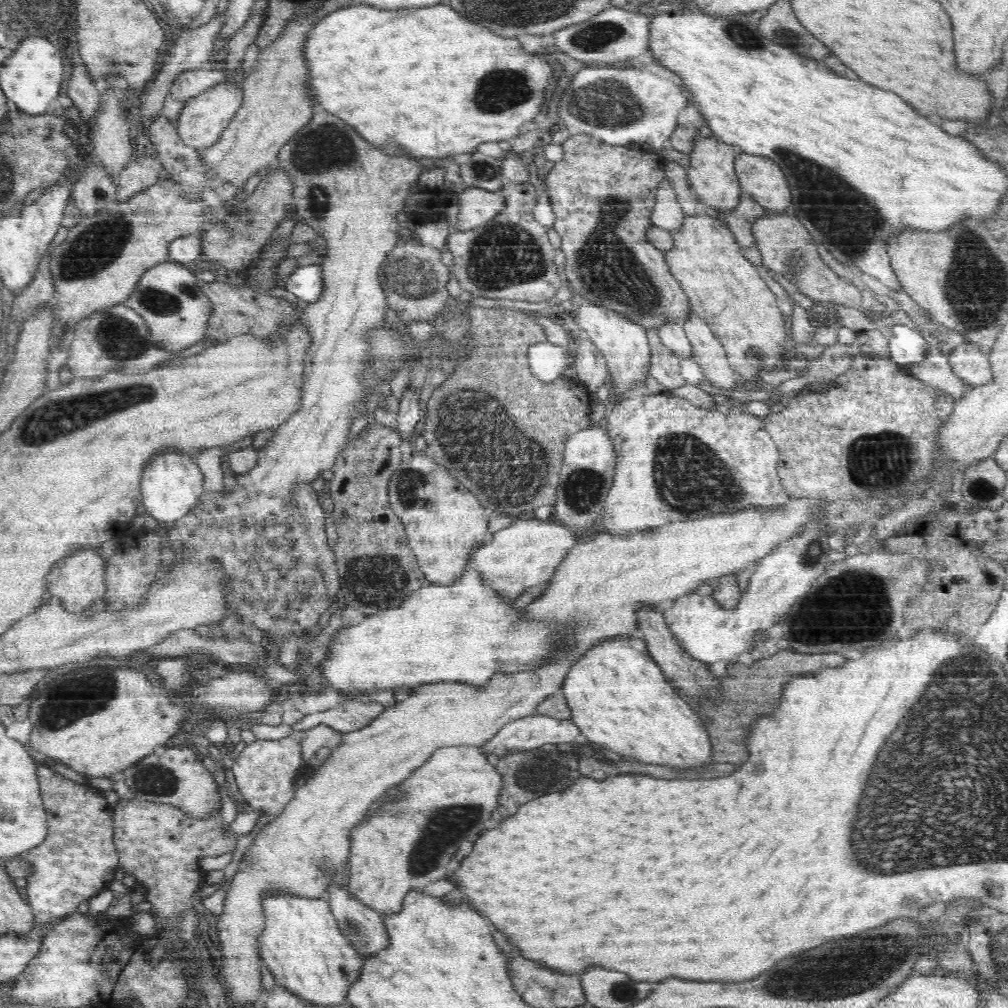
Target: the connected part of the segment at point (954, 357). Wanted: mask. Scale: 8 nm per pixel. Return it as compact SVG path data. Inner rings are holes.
M960 344L948 354L952 371L970 387L982 386L993 380L988 353L977 345Z

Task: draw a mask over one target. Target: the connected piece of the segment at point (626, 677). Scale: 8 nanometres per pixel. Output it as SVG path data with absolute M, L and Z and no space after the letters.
M632 635L616 636L610 639L604 639L595 647L588 649L583 656L578 659L569 670L567 677L561 685L564 698L568 707L570 707L571 721L578 725L581 733L588 738L588 742L594 745L602 746L602 748L612 755L620 755L624 758L633 759L634 761L644 762L644 764L658 764L658 766L668 766L668 768L678 768L678 770L688 770L688 768L706 768L710 766L713 760L713 743L712 737L709 735L708 725L698 716L697 712L690 707L675 691L672 684L662 672L661 665L650 656L646 643L641 639Z

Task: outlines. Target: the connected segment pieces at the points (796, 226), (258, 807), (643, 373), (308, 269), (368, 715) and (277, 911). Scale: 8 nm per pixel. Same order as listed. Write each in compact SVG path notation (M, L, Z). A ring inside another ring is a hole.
M784 213L766 216L759 219L753 225L754 239L756 247L762 255L762 262L773 274L779 274L783 278L788 278L788 283L797 290L798 293L808 296L812 301L830 302L840 304L848 308L860 310L860 300L858 300L858 287L852 283L846 283L842 277L836 275L828 265L822 261L816 245L810 240L810 233L805 226L794 216ZM790 256L799 256L795 264L795 275L790 275L790 269L786 262Z
M291 737L279 740L260 740L247 744L246 748L234 756L229 763L236 784L244 800L252 806L254 812L262 815L270 813L275 818L294 796L294 778L300 770L306 770L306 763L302 758L301 744Z
M584 302L574 314L576 324L584 329L590 341L605 356L609 376L612 376L612 382L614 382L614 394L618 398L624 392L632 390L636 384L646 380L648 370L651 370L651 347L646 328L634 324L609 308L594 306L589 302Z
M320 265L298 267L281 286L295 294L302 304L316 302L324 290L324 279Z
M346 700L338 703L334 708L304 715L303 718L294 723L293 730L310 730L314 726L325 724L337 732L344 734L355 729L361 729L370 724L385 707L377 702L363 702L363 700Z
M266 894L264 907L266 922L260 936L261 956L275 982L311 1006L348 1004L349 988L360 978L365 963L342 936L326 898Z

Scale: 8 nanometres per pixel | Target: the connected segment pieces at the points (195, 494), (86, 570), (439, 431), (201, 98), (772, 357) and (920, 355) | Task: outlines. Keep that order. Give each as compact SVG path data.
M166 450L164 454L157 455L154 462L150 462L150 468L146 468L146 472L144 472L146 480L142 480L141 486L141 495L144 496L142 504L148 514L147 524L153 525L154 529L156 524L158 524L160 531L163 531L164 528L176 528L201 498L202 492L204 492L204 478L195 460L196 457L192 460L182 454L175 454L174 450Z
M96 550L76 552L74 556L70 556L70 560L62 560L58 564L54 564L54 570L50 570L50 574L46 576L48 594L59 599L66 613L81 614L92 604L95 604L106 592L107 588L103 582L105 566L106 560Z
M471 306L466 311L470 314L470 333L466 336L471 350L462 358L460 366L488 368L456 368L452 376L454 380L442 384L429 396L422 434L427 442L424 453L454 478L458 478L464 488L468 488L478 498L488 513L510 515L517 519L520 514L529 510L552 507L557 492L554 484L558 484L562 448L566 448L567 438L584 428L596 428L599 425L605 427L605 420L594 420L590 404L591 392L586 389L586 385L582 386L582 380L578 380L578 376L558 376L558 380L550 384L540 382L536 376L532 376L526 358L528 346L546 340L546 334L540 328L538 320L510 308L496 310Z
M223 81L192 97L181 110L180 116L176 118L175 126L181 142L199 149L214 145L242 106L243 91L240 89L241 87L242 85L237 85L235 82Z
M701 211L696 216L686 214L680 229L670 230L670 233L674 239L674 248L666 250L666 264L669 265L673 277L681 284L686 296L689 296L692 313L710 326L714 337L717 337L725 349L730 367L738 377L744 376L750 382L760 382L760 376L758 376L760 370L764 370L764 366L770 366L770 364L774 370L786 370L788 364L786 364L784 352L788 352L786 350L788 332L786 332L786 318L776 304L779 298L770 292L770 288L758 276L756 266L752 266L752 263L744 258L733 232L712 212Z
M892 325L882 332L889 341L892 361L903 366L925 362L931 347L916 329L907 325Z

